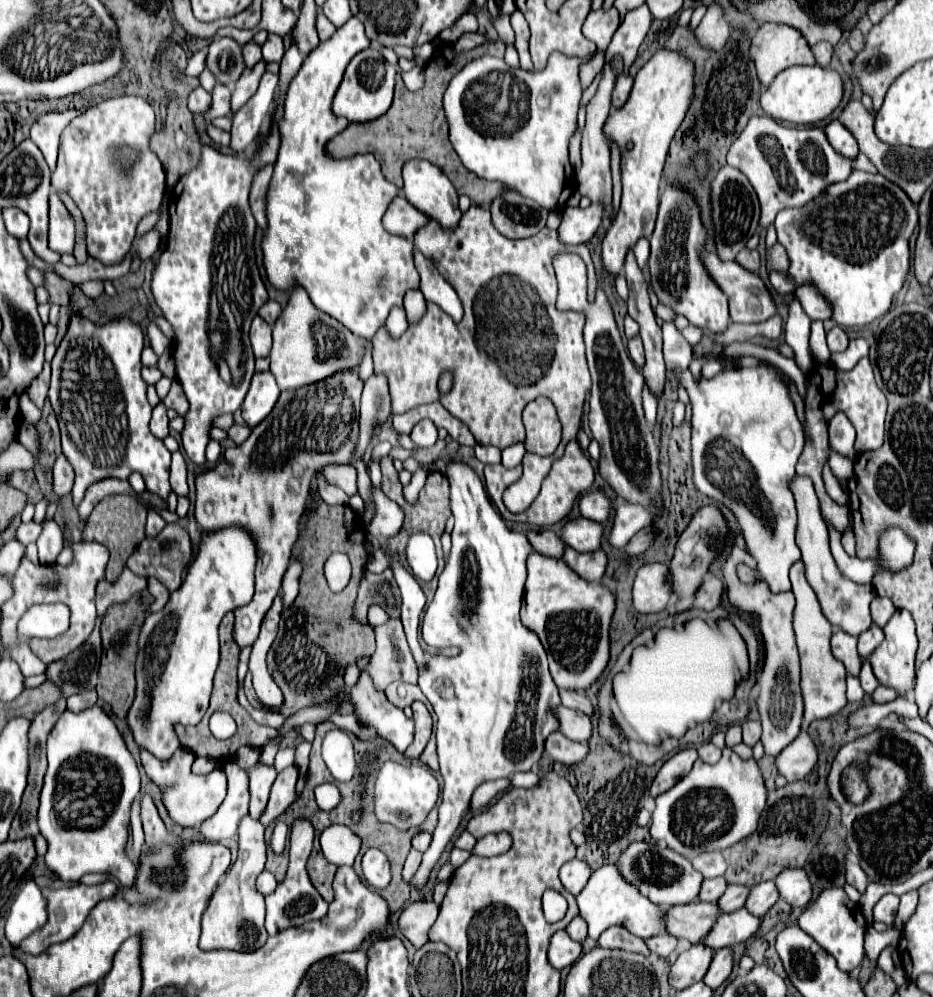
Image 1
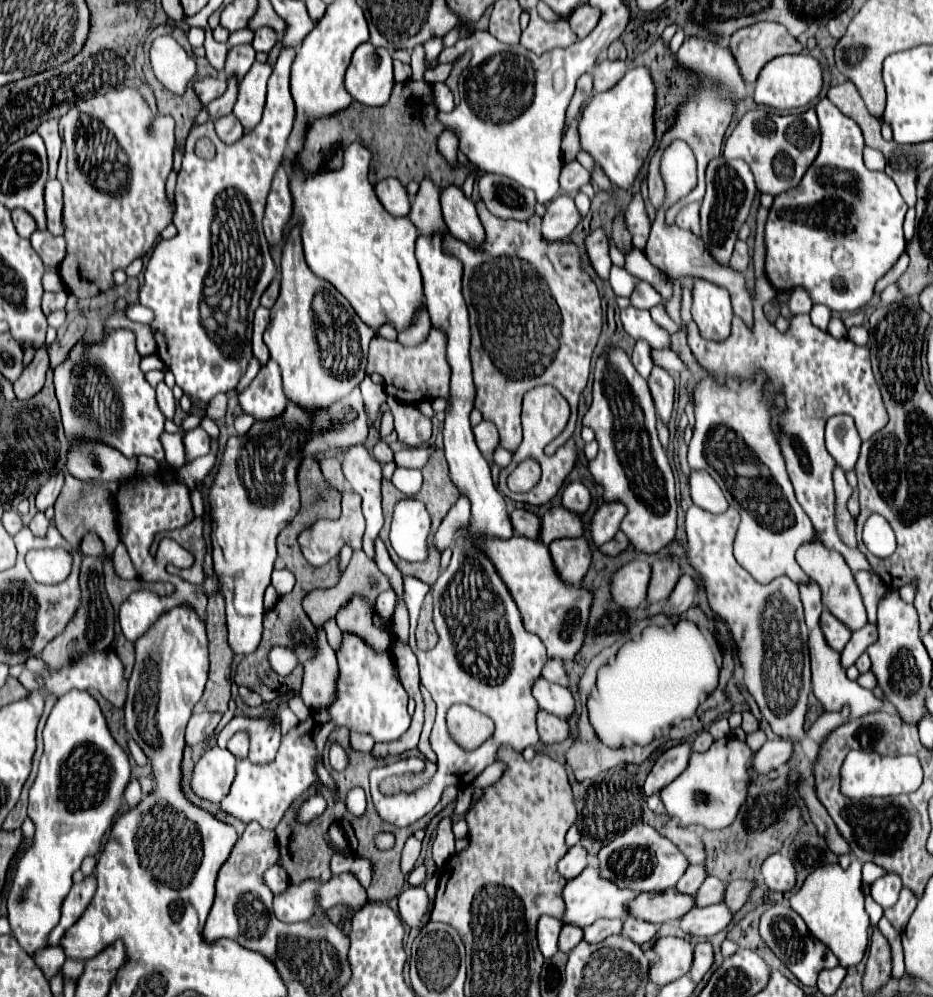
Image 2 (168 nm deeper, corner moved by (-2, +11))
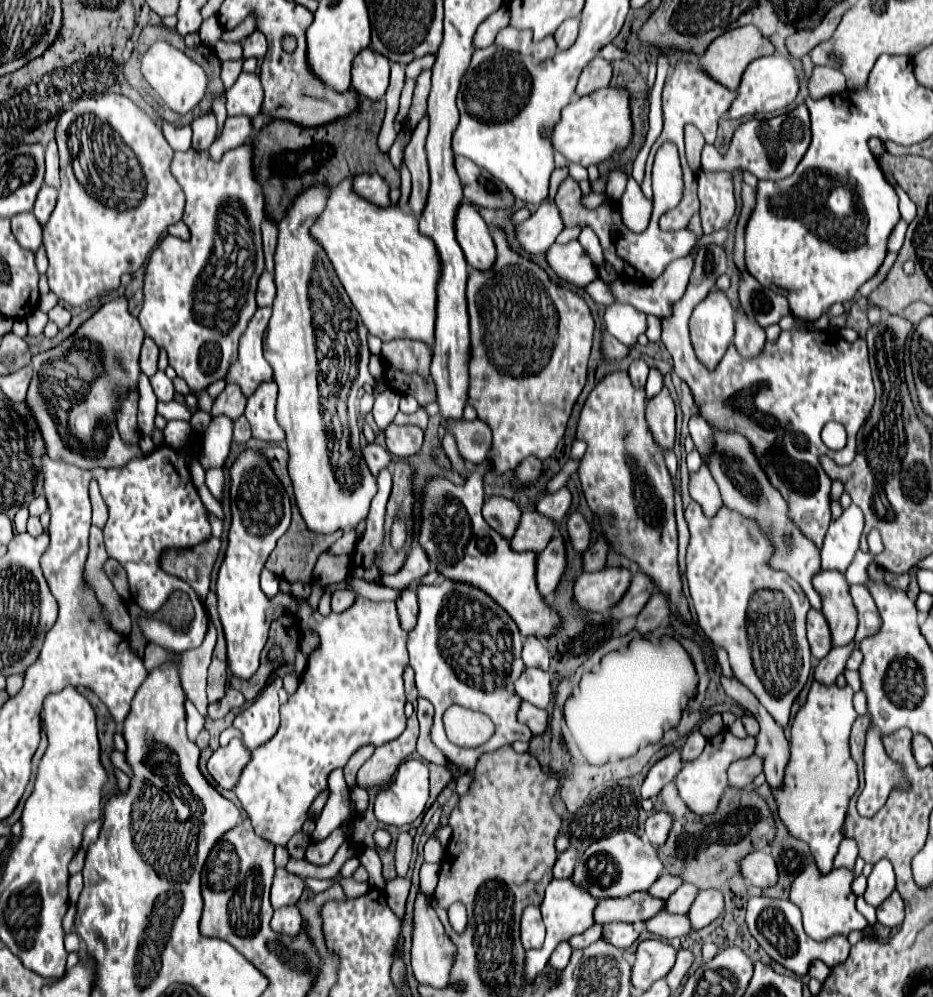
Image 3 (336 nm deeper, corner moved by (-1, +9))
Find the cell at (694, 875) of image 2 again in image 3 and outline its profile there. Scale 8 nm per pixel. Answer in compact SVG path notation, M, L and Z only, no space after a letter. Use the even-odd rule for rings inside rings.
M663 873L657 879L657 885L653 885L653 889L649 889L649 893L653 893L655 897L661 897L661 899L669 899L681 885L683 885L681 877L673 877L669 873Z

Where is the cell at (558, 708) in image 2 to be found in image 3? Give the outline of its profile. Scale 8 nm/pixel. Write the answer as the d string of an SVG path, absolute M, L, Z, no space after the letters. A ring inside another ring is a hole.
M525 669L515 683L515 691L523 701L529 701L539 709L547 709L553 699L551 677L541 669Z

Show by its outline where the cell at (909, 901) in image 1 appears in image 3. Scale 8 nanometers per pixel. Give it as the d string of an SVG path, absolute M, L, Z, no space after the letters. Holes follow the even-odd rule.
M893 891L879 907L877 907L877 921L885 927L899 927L905 919L905 903L897 891Z

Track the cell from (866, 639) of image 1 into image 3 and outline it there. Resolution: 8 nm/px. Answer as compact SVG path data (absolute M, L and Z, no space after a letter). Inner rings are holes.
M851 641L849 645L843 645L843 647L833 647L829 651L829 655L819 661L819 665L815 669L815 679L825 683L825 685L835 683L837 675L841 675L845 671L845 663L851 657L855 647L857 647L855 641Z

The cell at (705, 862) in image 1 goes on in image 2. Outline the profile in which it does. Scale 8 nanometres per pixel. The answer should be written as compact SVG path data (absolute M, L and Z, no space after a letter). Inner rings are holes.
M668 821L662 835L666 839L670 839L682 853L686 853L686 859L690 863L704 863L706 853L704 853L704 845L702 845L698 833L678 827L678 823L674 823L674 821Z

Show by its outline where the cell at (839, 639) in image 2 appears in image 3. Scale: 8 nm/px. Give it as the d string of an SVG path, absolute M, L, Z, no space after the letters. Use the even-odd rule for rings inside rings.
M809 609L807 613L807 639L811 645L811 653L817 659L823 659L833 647L829 623L817 609Z

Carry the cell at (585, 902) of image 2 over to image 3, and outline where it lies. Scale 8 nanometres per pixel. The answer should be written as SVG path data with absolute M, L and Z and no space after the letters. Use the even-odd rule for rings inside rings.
M553 879L545 891L545 899L541 903L541 913L543 913L543 923L547 927L547 937L545 937L545 945L541 949L533 949L527 951L527 963L525 963L525 975L527 981L531 981L539 971L543 971L543 967L547 965L551 953L555 951L557 943L567 941L569 937L587 931L591 925L595 925L595 909L599 905L599 899L593 897L583 885L575 885L569 879Z

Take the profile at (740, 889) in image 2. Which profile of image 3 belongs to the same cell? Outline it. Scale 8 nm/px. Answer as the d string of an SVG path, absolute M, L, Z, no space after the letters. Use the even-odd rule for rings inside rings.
M707 889L701 891L697 901L693 903L693 909L689 911L691 917L691 925L693 929L703 929L709 923L713 923L725 909L725 901L723 901L723 893L717 889Z

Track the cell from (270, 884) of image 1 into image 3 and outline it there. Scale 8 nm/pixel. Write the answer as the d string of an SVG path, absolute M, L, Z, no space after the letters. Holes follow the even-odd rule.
M277 869L273 887L271 887L271 905L273 909L279 909L283 905L295 905L301 897L305 883L301 877L289 873L287 869Z

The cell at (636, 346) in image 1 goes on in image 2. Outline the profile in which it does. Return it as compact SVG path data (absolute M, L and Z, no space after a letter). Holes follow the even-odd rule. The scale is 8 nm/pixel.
M636 341L636 347L632 351L632 363L636 367L636 371L648 379L650 377L650 371L652 371L652 359L650 359L650 345L642 343L642 341Z

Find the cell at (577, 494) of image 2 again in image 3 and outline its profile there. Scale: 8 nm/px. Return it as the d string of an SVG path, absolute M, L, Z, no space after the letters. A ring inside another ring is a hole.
M567 487L555 491L555 493L549 493L545 495L539 503L537 503L537 511L543 513L545 517L553 519L553 521L563 521L571 509L571 501L573 501L573 495Z

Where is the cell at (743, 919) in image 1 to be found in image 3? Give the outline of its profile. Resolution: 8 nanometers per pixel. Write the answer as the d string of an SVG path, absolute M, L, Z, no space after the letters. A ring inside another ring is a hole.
M661 911L657 917L653 917L653 921L647 921L647 931L663 939L675 939L675 937L685 937L693 933L693 927L687 915Z

